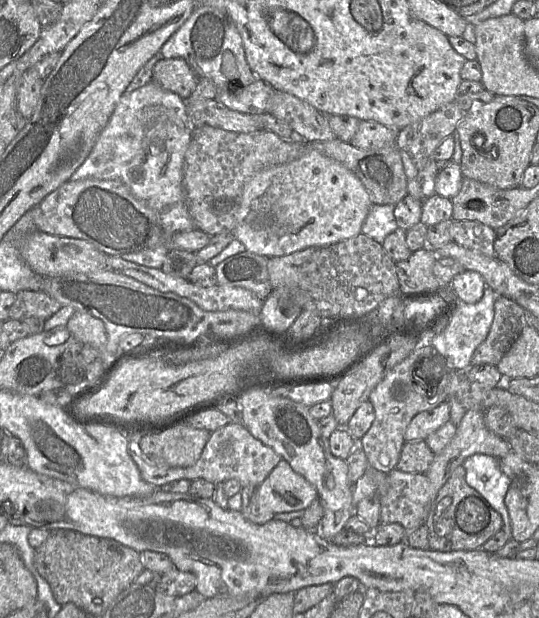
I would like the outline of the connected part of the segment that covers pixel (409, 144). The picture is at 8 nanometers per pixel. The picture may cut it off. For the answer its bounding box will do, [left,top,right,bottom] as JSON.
[396,102,465,201]

